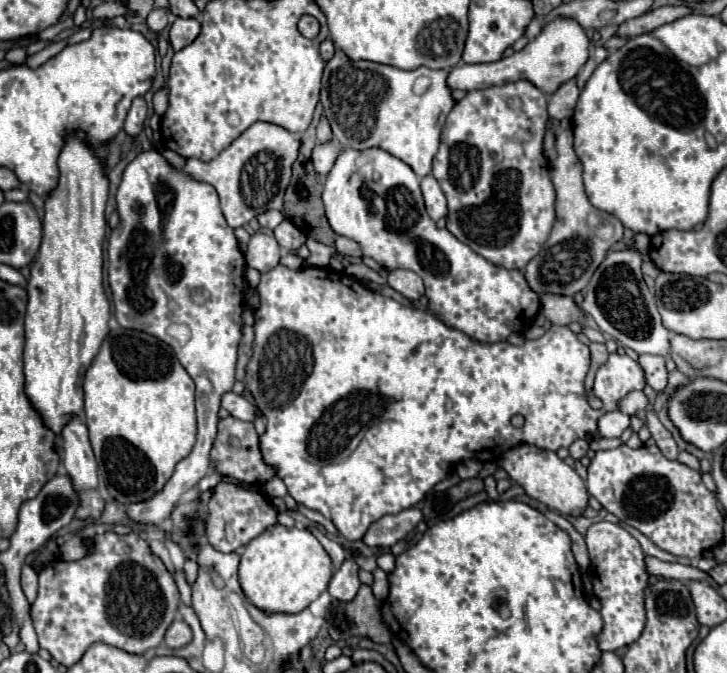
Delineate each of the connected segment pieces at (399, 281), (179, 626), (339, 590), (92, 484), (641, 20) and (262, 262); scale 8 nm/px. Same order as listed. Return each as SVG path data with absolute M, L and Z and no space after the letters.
M391 270L387 278L389 286L409 300L419 300L425 292L423 280L411 270Z
M177 618L177 620L169 626L169 630L167 630L167 634L165 634L165 644L167 644L169 648L181 648L181 646L185 646L185 644L189 644L189 642L191 642L191 628L189 628L189 624L187 624L185 620Z
M347 558L343 562L343 566L333 574L335 578L331 578L331 584L329 584L329 594L337 600L343 600L343 602L349 602L351 598L355 598L361 582L359 582L359 566L355 560Z
M73 414L61 430L61 458L65 472L81 496L77 516L99 518L103 500L97 494L97 464L89 444L87 426L79 414Z
M681 4L681 6L661 6L657 10L651 10L651 12L643 14L643 16L639 16L639 18L623 22L619 26L617 34L627 36L627 38L635 38L635 36L651 32L651 30L655 30L655 28L667 24L667 22L673 22L673 20L677 20L681 16L687 16L691 12L693 10L689 6L685 6L685 4Z
M255 232L247 244L245 258L251 268L259 272L269 272L281 262L281 248L273 236Z

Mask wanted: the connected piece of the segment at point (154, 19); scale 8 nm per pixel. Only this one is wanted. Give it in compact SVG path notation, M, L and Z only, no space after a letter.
M153 10L147 16L147 28L155 34L159 34L169 24L169 12L167 10Z

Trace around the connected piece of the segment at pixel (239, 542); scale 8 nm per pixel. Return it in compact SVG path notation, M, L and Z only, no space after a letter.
M217 484L213 488L213 496L209 498L209 522L207 536L209 544L219 552L235 552L255 536L259 536L265 528L277 524L277 512L271 508L269 500L261 492L243 490L233 484Z

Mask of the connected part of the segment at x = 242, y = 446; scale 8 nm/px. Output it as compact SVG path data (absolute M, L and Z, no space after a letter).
M233 416L219 420L219 432L217 432L217 438L215 438L211 454L209 454L211 456L211 468L215 468L217 472L221 472L225 476L233 476L245 484L263 486L267 480L271 480L277 474L277 468L269 466L263 460L257 438L259 438L259 434L255 432L253 422L243 422L243 420L237 420Z

